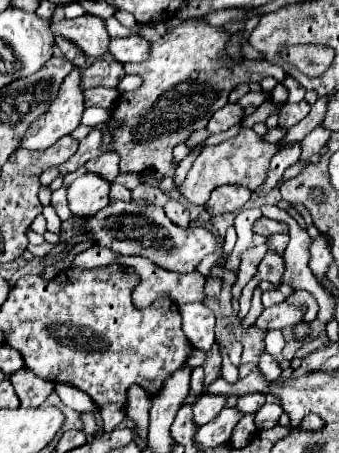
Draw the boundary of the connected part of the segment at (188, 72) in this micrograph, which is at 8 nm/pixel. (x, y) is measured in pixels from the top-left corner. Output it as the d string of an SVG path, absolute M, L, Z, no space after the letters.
M184 21L178 29L168 31L162 39L150 45L150 57L142 63L126 63L126 73L140 75L144 85L132 93L122 93L112 109L112 119L122 121L120 127L108 125L112 135L110 145L102 145L102 131L90 131L80 143L78 151L62 165L46 169L40 175L40 185L50 185L58 175L64 177L86 161L102 155L104 151L114 151L120 155L120 173L146 173L148 169L174 175L172 149L184 143L194 131L204 129L210 117L228 103L228 95L234 87L242 83L260 83L264 77L274 77L284 83L286 71L268 61L244 61L236 65L226 55L226 43L230 35L218 27L210 27L204 21Z

